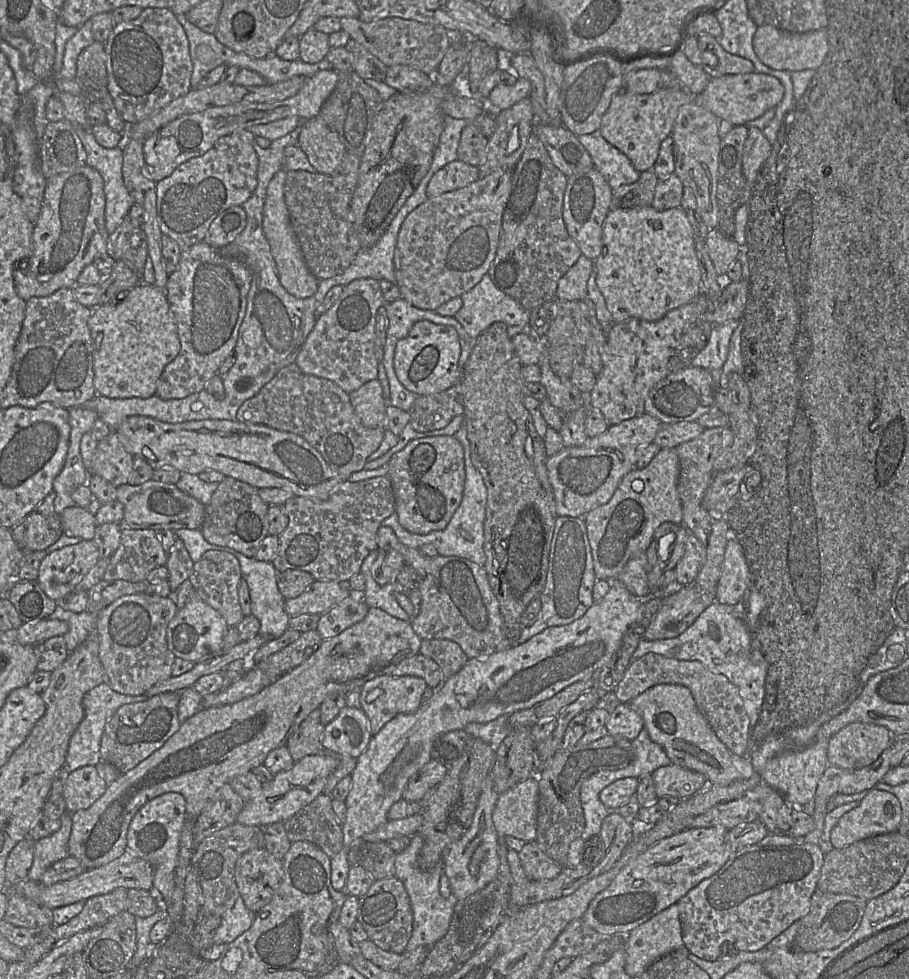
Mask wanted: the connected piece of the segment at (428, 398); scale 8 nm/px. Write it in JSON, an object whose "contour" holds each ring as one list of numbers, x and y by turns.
{"contour":[[460,383,430,395,419,395,409,409,409,424,418,432,446,427,457,415,464,415]]}

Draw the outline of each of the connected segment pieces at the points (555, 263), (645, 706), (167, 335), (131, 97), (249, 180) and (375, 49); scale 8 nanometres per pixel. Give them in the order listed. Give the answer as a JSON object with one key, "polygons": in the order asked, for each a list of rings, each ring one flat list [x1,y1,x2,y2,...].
{"polygons":[[[532,132,512,170,512,188,502,216,497,250,487,271,499,290,529,312,545,302,556,300,560,278,582,255,563,220,567,180,568,177,554,165,543,143]],[[658,684,639,694,629,704,643,717,650,738,664,748,672,763,704,774,708,784,728,785,754,775,749,756,734,754,717,737,698,710,687,687,680,684]],[[139,283,116,301,92,309,88,327,96,395,112,399,155,395,165,366,175,359,181,348,165,291,155,285]],[[145,8,137,18,115,24,104,46,107,91,127,125,140,122,191,89,189,42,168,8]],[[248,129,222,136,203,155,187,160,171,175,156,182,156,209,161,232,174,239,182,251,204,241,210,224,221,212,233,206,242,206,255,191,258,157,254,149,254,138]],[[389,17,373,22,363,22,358,18,340,18,341,29,349,34,350,38,365,47,372,55,378,58,387,67,407,65,425,74,433,75,450,47,449,32,440,25,424,24,415,20,406,20,398,17]]]}

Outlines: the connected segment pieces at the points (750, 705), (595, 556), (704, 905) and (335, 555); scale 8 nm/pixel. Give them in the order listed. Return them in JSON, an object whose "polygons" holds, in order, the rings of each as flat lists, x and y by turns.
{"polygons":[[[714,601,679,636,660,640,642,638,632,655,632,660,647,653,656,653,678,660,700,661,711,672,727,677,739,689,751,730,755,727,766,695,768,663,742,619,741,604,726,605]],[[663,448,647,467,628,472,607,503,585,514,584,522,597,580,616,581,630,559,646,552,662,523,682,524,682,505,677,492,679,473,675,448]],[[818,844,789,846,752,845,732,853,726,864,712,877,702,881,677,903,684,946,706,961,722,957,722,946,734,946,739,952,764,948,794,922,808,914,813,894,818,890,825,855]],[[378,476,361,480,358,482,350,482,348,480,342,481,325,500,317,498,294,496,286,501,284,504,287,516,289,518,286,529,278,536,279,549,278,553,271,562,278,572,284,572,287,570,302,570,310,573,315,580,332,580,340,583,346,583,354,575,360,573,361,565,364,559,377,547,377,531,381,526,383,520,388,518,395,511,395,496,393,488,388,476]]]}

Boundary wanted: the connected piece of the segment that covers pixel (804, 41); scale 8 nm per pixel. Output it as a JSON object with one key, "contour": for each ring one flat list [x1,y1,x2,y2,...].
{"contour":[[758,25,753,38,753,48,758,58,768,67,779,71,817,69,828,54,828,33,825,29,805,33,783,31,772,25]]}

